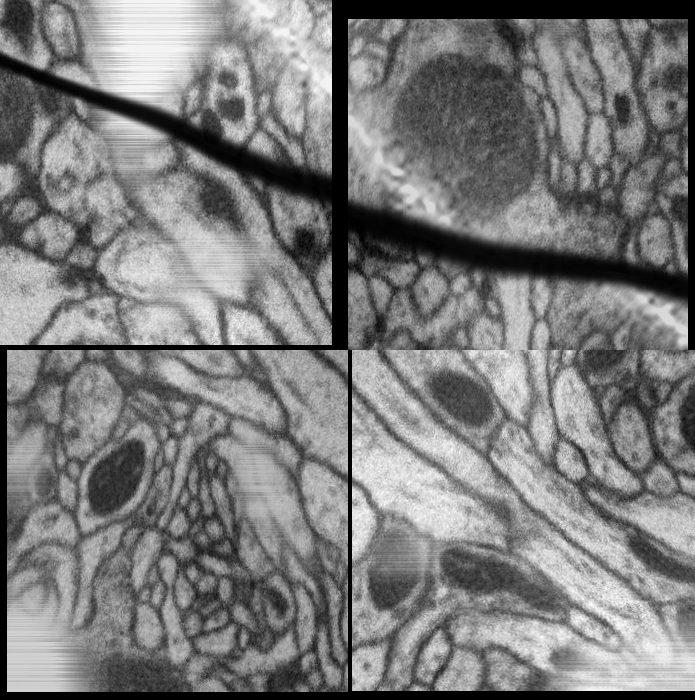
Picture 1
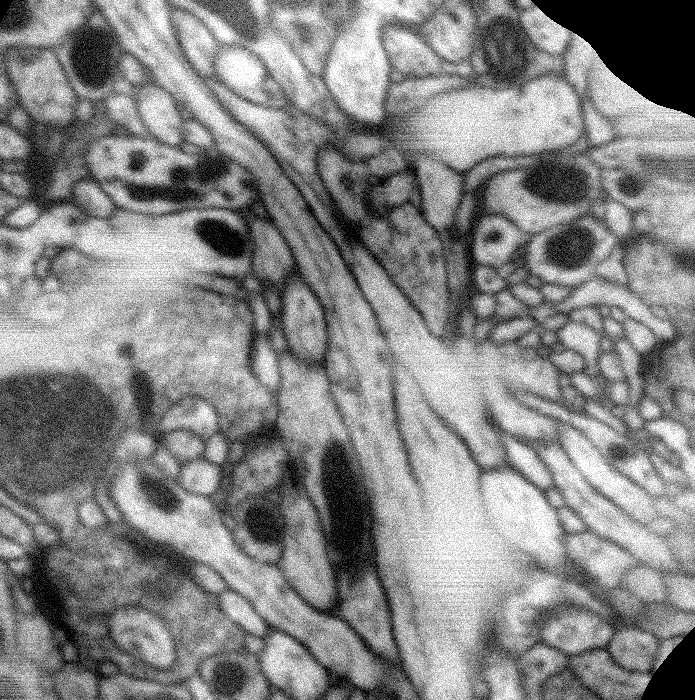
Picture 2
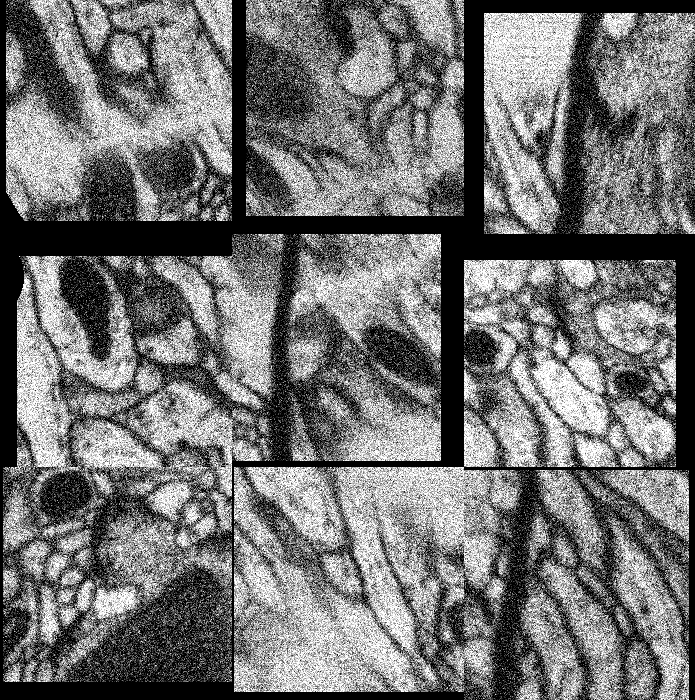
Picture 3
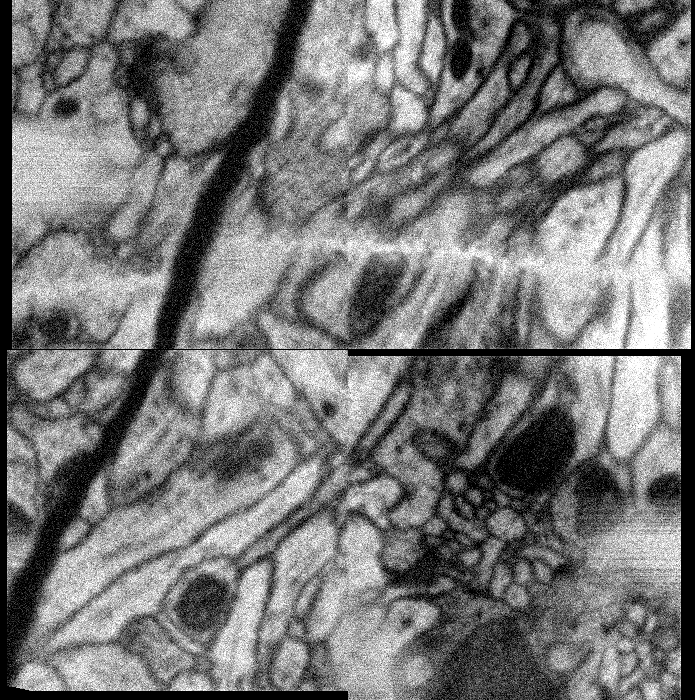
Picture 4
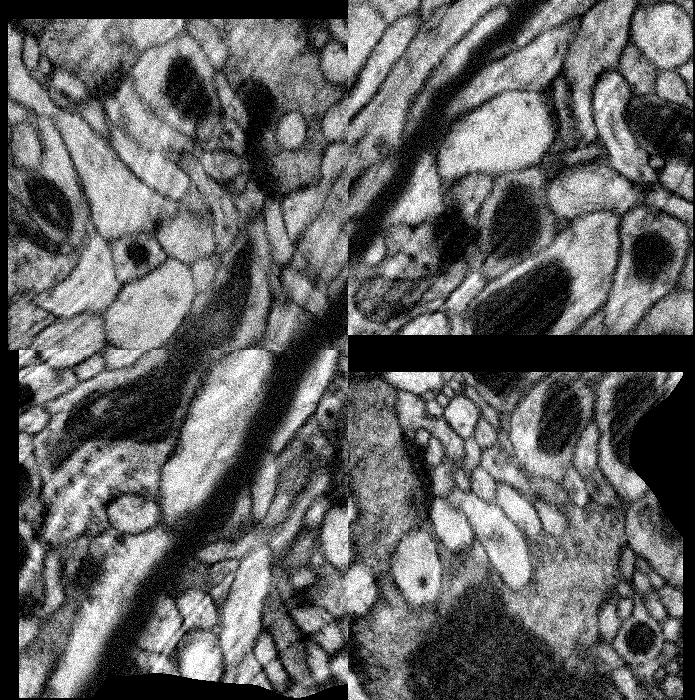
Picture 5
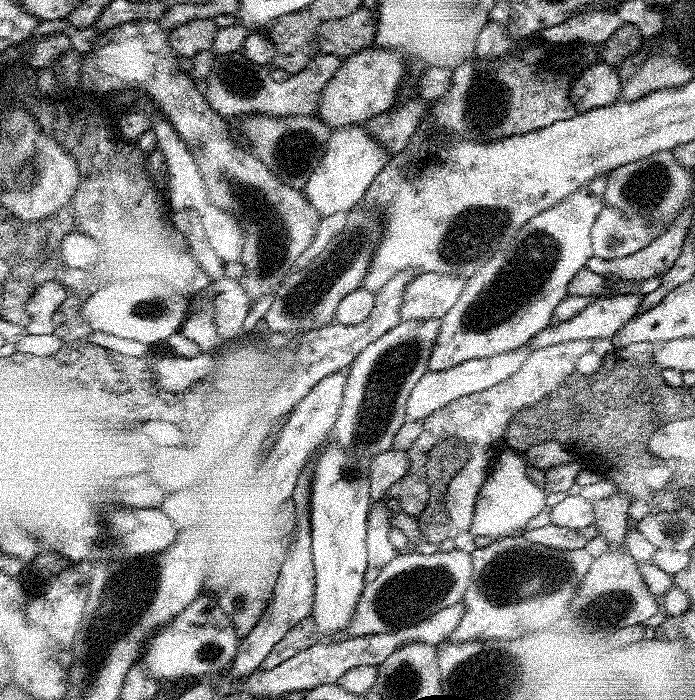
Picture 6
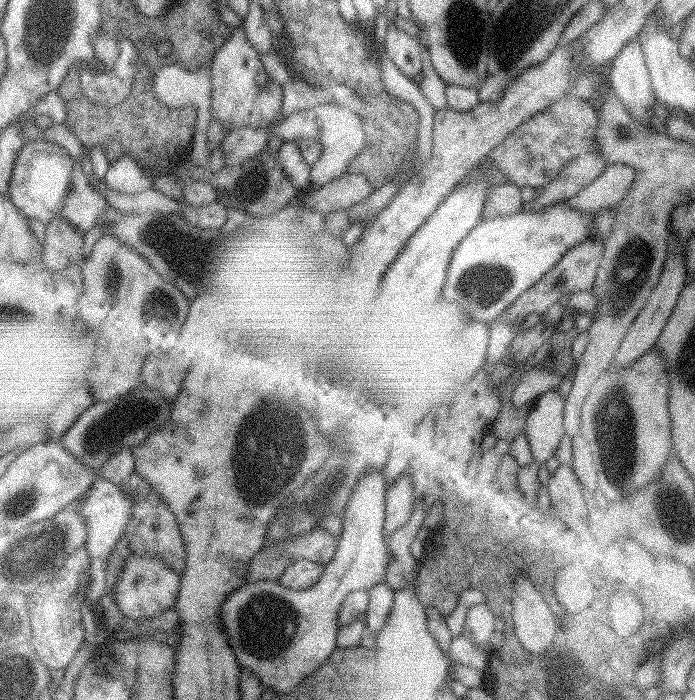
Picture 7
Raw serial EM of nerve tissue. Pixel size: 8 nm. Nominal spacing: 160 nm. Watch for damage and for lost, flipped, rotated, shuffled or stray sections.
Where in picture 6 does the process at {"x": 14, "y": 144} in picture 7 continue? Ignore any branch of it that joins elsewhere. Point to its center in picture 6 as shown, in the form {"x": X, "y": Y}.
{"x": 122, "y": 8}

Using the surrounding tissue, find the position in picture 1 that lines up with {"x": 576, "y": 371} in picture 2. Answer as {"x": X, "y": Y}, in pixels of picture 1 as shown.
{"x": 216, "y": 532}

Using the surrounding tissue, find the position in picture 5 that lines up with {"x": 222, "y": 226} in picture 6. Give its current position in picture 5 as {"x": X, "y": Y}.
{"x": 149, "y": 156}

